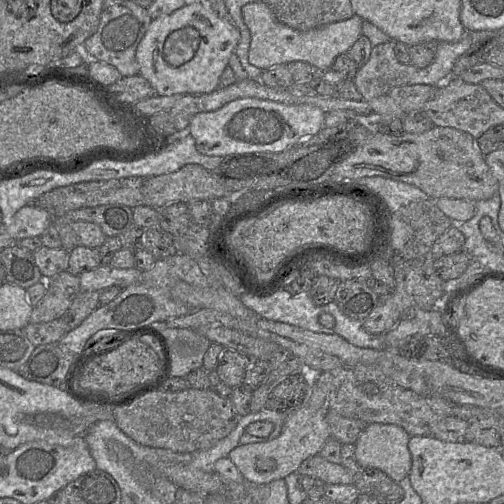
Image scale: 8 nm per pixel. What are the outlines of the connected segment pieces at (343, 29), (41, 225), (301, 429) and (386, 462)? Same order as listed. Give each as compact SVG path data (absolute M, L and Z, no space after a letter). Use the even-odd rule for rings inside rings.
M261 1L243 6L242 14L244 23L251 34L249 63L262 71L294 61L307 62L322 70L327 70L334 59L346 53L362 35L363 19L357 15L309 31L299 31L281 23L270 8Z
M26 205L13 216L5 232L16 241L30 237L40 237L53 223L52 215L36 205Z
M300 405L284 414L282 431L278 437L265 442L238 445L228 457L238 468L246 483L265 485L297 472L304 460L318 455L330 437L325 410Z
M370 423L355 442L361 468L376 468L395 482L409 475L412 466L408 448L410 435L395 424Z

